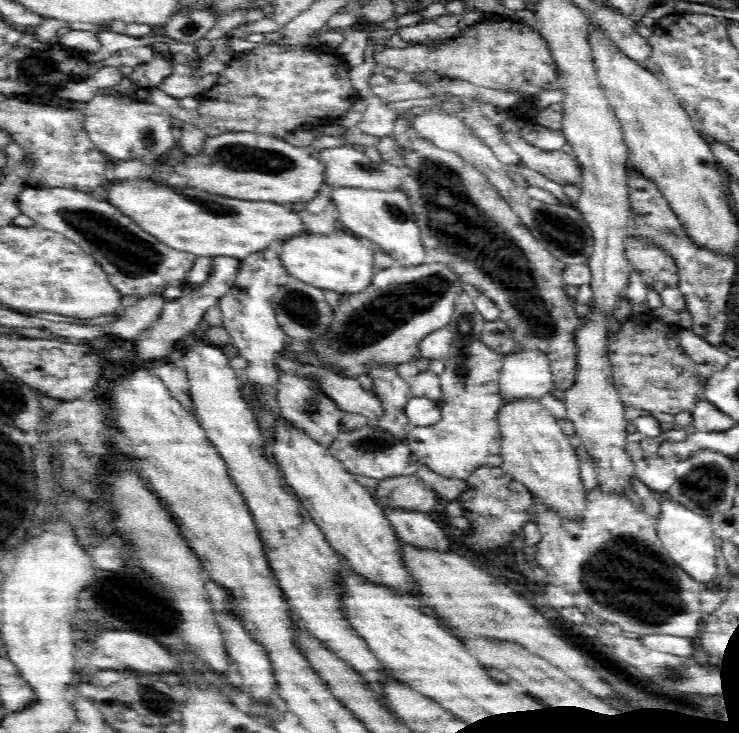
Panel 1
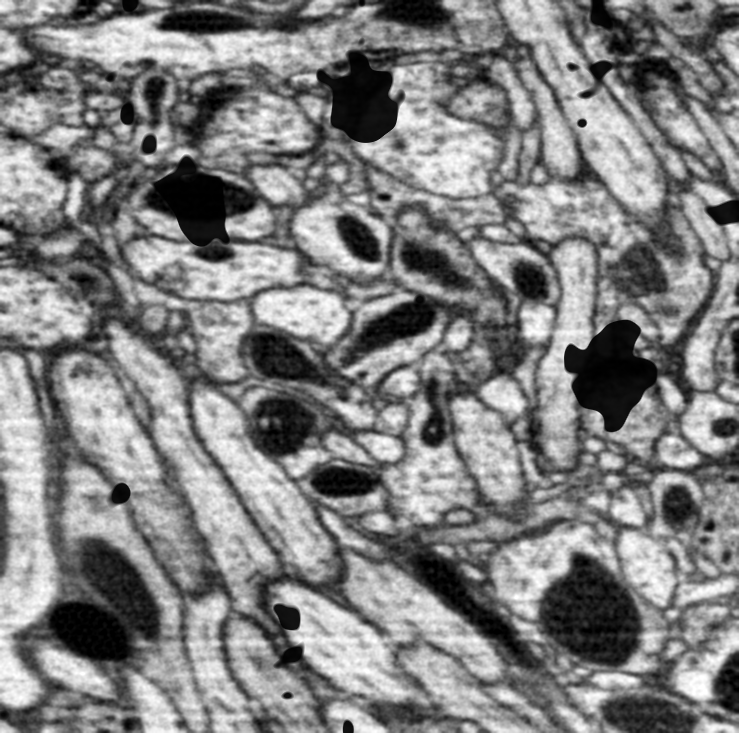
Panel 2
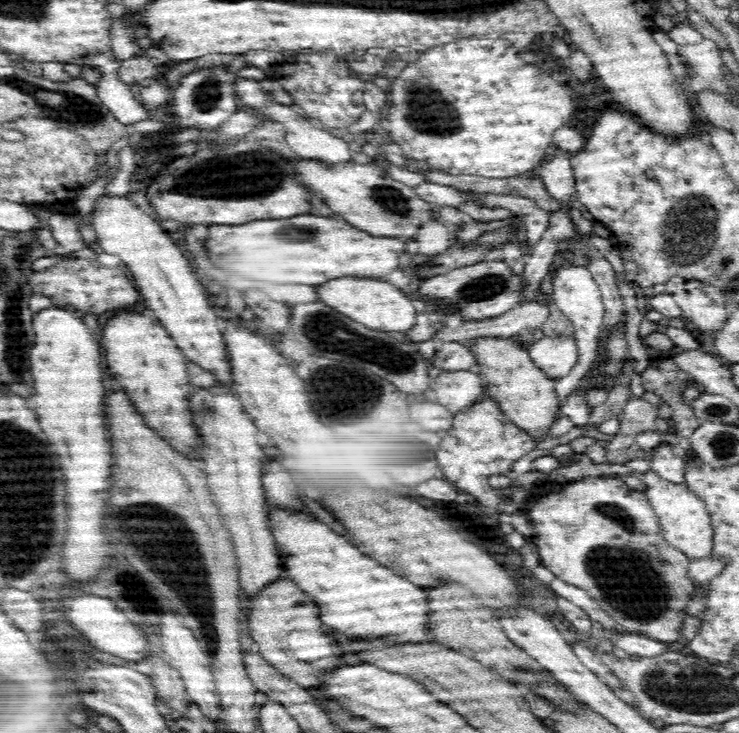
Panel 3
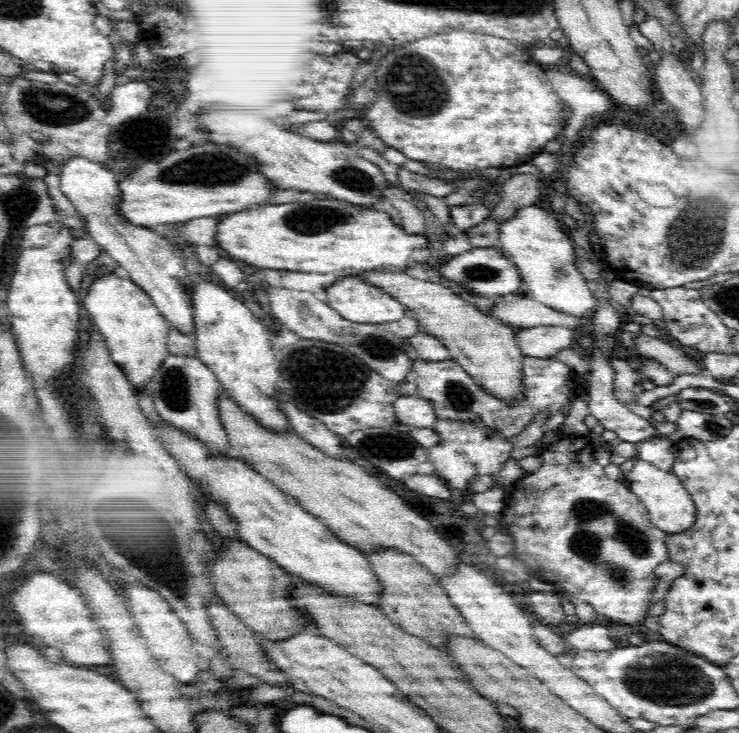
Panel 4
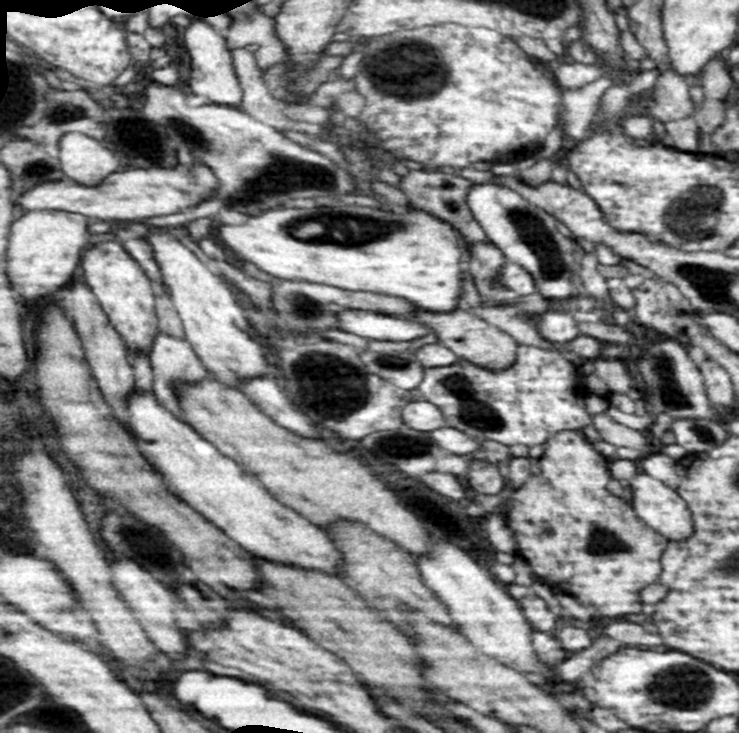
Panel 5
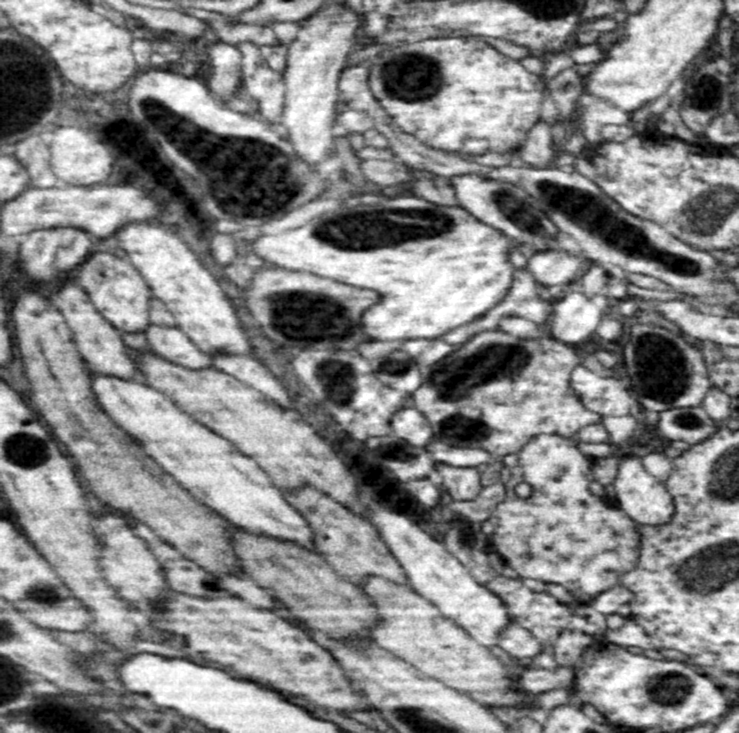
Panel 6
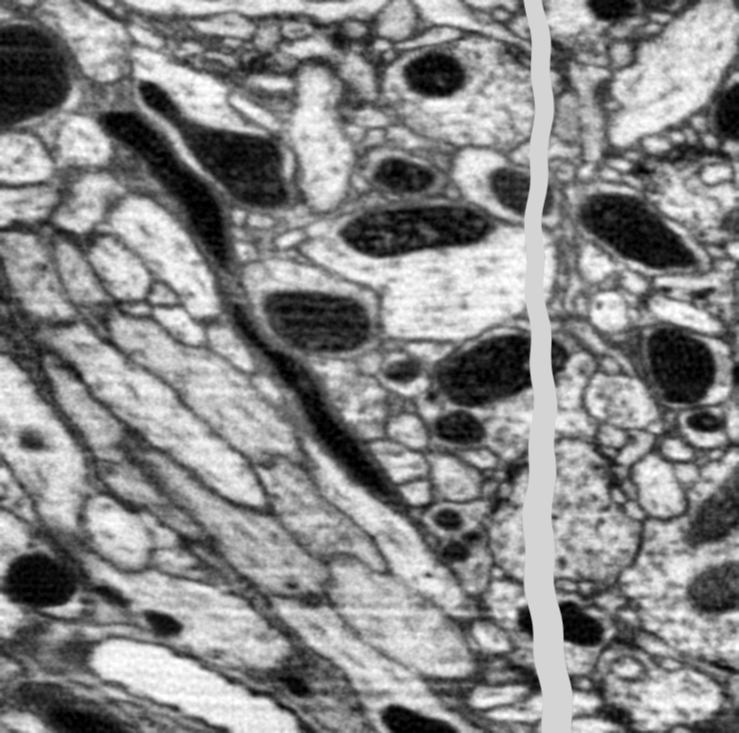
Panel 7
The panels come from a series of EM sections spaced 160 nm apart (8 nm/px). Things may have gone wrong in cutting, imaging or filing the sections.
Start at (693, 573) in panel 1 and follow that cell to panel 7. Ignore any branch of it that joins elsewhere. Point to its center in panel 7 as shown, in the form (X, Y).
(660, 493)

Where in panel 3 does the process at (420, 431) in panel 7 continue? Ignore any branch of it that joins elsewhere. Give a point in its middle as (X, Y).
(434, 417)

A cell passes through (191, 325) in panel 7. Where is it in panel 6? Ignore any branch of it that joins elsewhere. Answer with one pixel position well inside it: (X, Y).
(170, 343)

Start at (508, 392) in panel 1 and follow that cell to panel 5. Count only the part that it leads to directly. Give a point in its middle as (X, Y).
(557, 327)

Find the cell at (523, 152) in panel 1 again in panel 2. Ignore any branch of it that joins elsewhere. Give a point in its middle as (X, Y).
(633, 270)

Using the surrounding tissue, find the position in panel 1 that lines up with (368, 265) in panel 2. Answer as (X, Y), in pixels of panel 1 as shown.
(400, 229)

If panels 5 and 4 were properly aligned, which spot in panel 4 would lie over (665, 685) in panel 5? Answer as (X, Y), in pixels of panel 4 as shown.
(651, 681)

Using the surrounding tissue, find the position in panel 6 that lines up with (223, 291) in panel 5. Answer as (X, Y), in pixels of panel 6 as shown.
(225, 297)

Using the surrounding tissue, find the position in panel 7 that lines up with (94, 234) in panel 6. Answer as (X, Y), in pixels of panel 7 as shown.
(101, 224)

